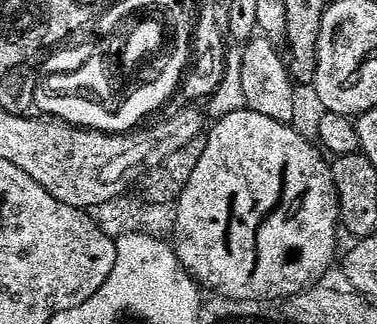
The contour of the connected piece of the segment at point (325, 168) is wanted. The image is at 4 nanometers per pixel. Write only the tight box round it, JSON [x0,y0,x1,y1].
[171,108,339,300]

